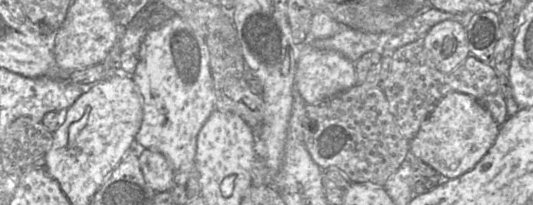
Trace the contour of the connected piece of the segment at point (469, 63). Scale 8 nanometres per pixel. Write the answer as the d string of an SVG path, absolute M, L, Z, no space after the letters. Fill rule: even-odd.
M422 40L396 49L391 54L391 58L391 74L387 80L384 94L401 134L408 141L415 137L422 123L438 102L450 92L461 92L475 98L490 112L499 125L509 118L506 98L500 90L500 75L492 64L484 63L470 54L454 71L443 73L436 69L429 60Z

